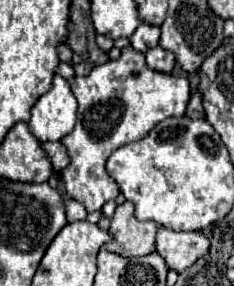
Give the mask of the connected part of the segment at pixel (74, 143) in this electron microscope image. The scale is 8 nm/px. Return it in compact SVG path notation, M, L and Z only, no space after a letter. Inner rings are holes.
M125 47L117 61L107 61L93 67L87 77L73 77L69 85L77 97L79 113L75 129L61 139L69 151L71 165L63 169L59 177L65 181L67 193L75 201L83 203L91 213L99 211L109 199L119 195L117 183L105 169L107 157L111 157L115 149L143 139L159 121L183 117L191 89L187 77L149 69L145 63L145 53L139 53L131 47Z

